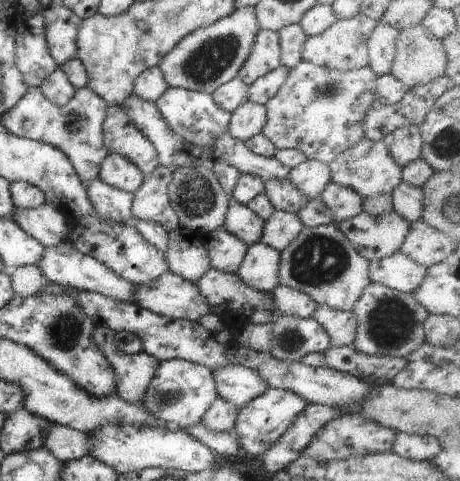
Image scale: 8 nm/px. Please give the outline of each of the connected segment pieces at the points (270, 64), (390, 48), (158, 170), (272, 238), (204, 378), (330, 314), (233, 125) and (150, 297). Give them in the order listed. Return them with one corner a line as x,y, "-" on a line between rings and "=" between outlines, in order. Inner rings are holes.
259,30
254,38
250,54
238,72
238,79
248,86
257,78
280,67
279,32
=
387,24
376,25
367,42
369,65
376,76
391,72
392,60
396,54
396,40
399,30
=
162,165
154,168
133,194
132,214
140,220
154,220
168,232
180,232
182,226
168,196
170,180
172,171
169,168
=
275,210
264,222
260,243
282,252
304,230
304,227
297,214
=
168,359
159,363
140,404
159,423
169,427
190,428
202,420
206,410
218,397
214,374
209,368
184,359
=
319,306
313,317
330,337
332,347
352,347
357,327
353,311
337,311
330,307
=
246,101
231,113
228,133
234,138
246,142
252,136
260,135
266,124
266,105
=
166,272
154,282
136,287
135,303
156,314
176,319
199,322
200,316
212,311
197,290
197,286

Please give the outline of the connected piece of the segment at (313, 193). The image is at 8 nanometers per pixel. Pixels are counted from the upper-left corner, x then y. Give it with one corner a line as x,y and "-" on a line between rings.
307,159
306,162
293,168
287,178
311,201
318,198
326,185
331,182
331,174
329,165

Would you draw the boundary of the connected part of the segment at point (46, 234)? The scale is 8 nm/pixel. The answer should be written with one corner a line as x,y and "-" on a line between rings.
46,203
38,208
14,206
12,220
45,247
58,246
70,236
68,217

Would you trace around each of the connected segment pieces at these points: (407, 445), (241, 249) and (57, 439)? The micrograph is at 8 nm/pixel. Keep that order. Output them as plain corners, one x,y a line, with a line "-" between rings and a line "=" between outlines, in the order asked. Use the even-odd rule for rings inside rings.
396,433
391,451
405,459
431,462
442,452
442,449
439,440
431,436
=
220,227
201,234
201,241
212,269
237,274
248,249
243,240
238,240
226,228
=
52,423
52,428
44,436
42,448
50,450
52,456
56,456
60,462
64,463
88,455
90,452
88,440
90,438
85,432
78,432
73,428

